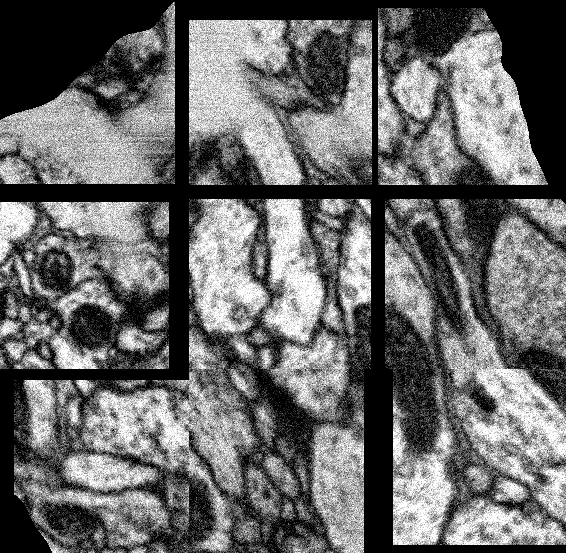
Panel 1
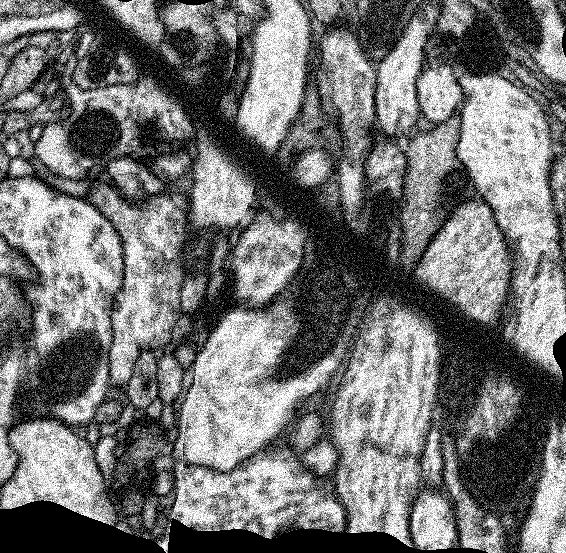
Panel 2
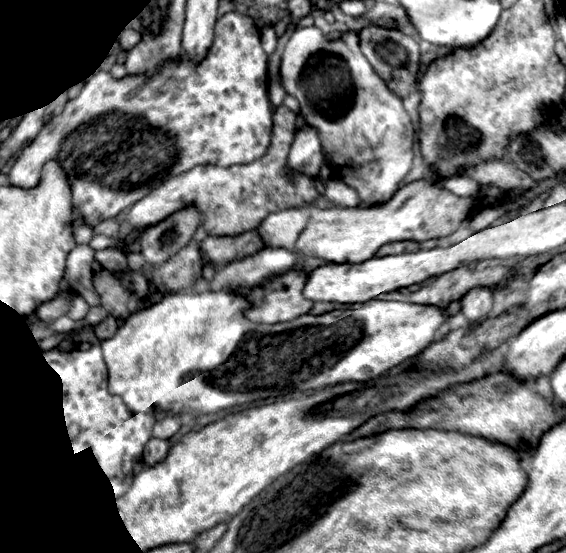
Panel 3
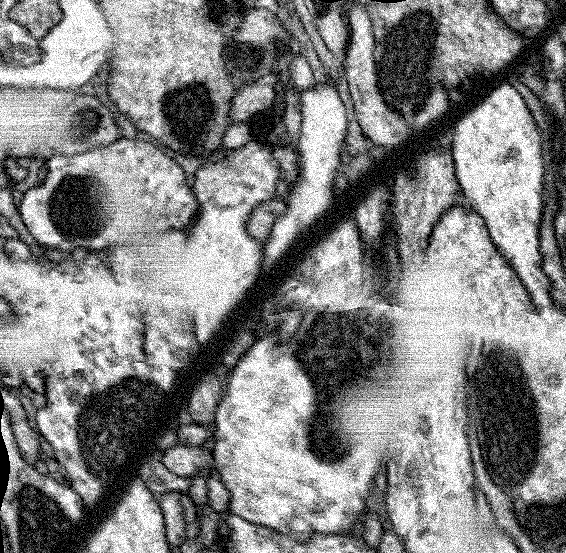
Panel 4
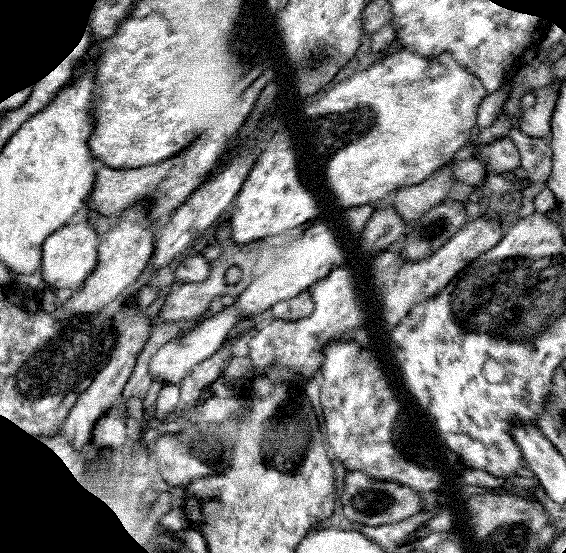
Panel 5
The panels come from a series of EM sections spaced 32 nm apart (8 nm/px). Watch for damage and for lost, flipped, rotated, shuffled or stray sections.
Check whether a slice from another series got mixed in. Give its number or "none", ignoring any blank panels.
none

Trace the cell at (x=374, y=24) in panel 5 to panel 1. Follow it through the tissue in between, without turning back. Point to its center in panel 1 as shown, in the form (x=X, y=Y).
(x=509, y=490)

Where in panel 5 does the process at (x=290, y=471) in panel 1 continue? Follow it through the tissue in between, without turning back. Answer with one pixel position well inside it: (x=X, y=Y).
(x=411, y=200)

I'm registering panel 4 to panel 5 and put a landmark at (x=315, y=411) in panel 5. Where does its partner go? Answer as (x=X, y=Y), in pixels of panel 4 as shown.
(x=178, y=156)

